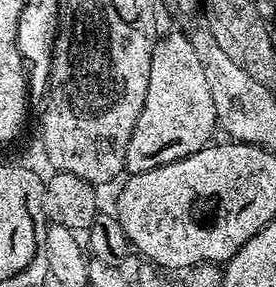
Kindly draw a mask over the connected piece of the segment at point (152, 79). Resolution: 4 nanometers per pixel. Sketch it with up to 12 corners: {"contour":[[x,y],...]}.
{"contour":[[184,33],[153,43],[125,170],[210,145],[211,88]]}

